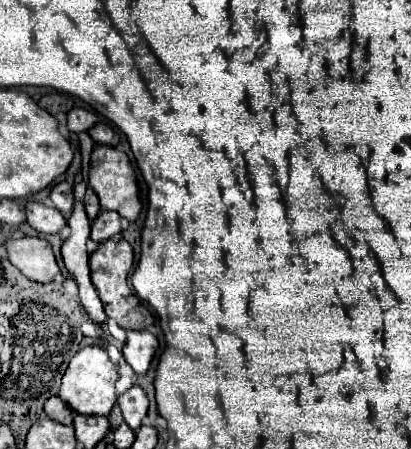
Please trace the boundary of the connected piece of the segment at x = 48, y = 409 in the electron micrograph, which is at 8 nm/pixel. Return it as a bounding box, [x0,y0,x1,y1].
[45,397,75,425]

